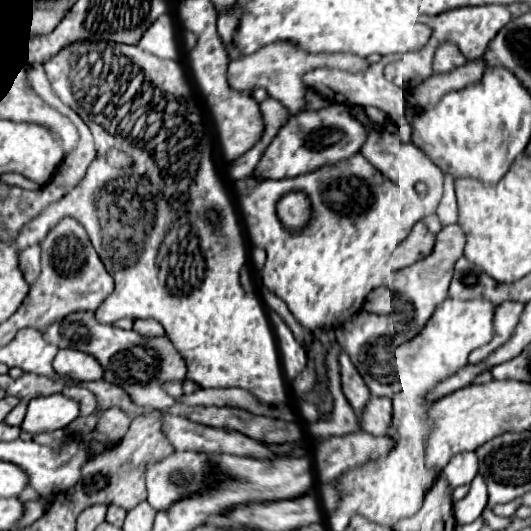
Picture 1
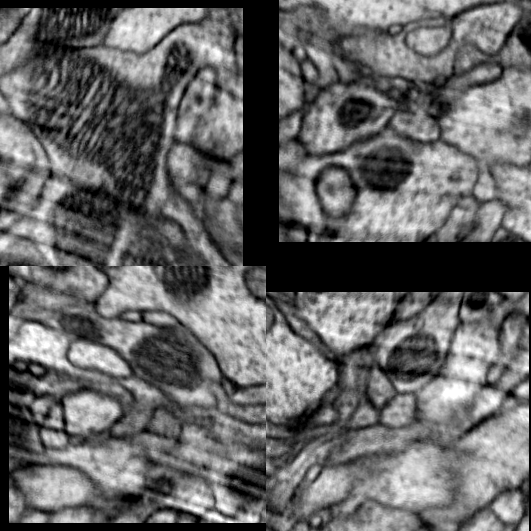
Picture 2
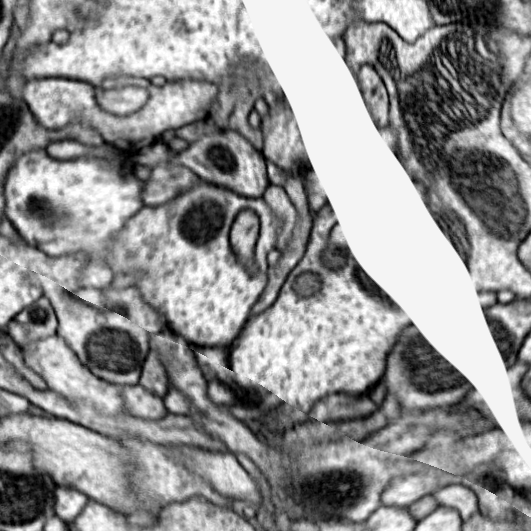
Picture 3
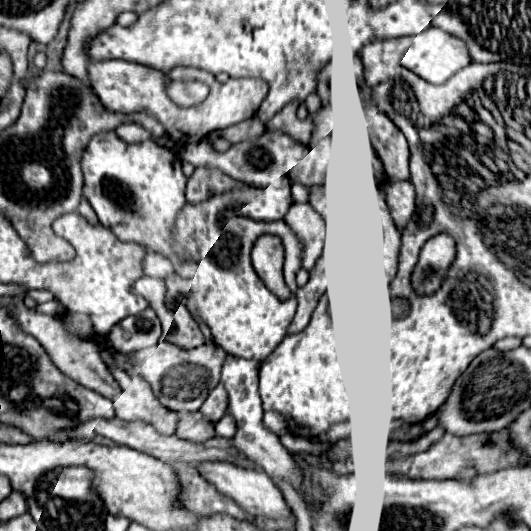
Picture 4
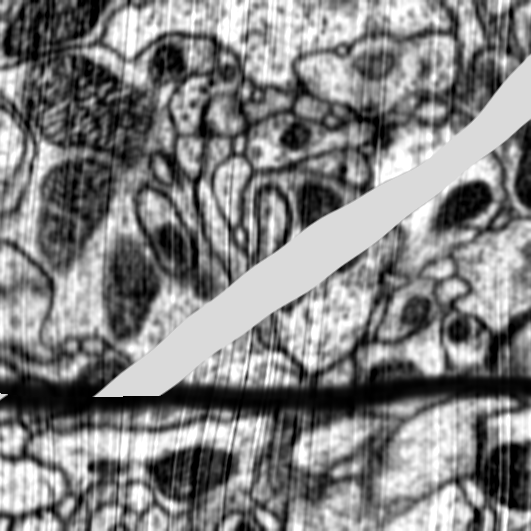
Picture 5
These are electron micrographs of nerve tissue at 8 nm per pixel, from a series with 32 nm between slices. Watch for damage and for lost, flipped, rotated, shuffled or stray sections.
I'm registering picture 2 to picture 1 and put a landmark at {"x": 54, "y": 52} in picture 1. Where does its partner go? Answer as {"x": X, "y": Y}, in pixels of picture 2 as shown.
{"x": 7, "y": 65}

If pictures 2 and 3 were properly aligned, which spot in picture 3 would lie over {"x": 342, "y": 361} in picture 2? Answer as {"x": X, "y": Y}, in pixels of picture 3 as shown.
{"x": 224, "y": 354}

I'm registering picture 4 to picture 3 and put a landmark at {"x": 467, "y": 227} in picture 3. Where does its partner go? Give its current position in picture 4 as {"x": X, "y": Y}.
{"x": 497, "y": 279}

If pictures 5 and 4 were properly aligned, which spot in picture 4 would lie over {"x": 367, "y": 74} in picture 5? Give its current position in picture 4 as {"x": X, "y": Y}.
{"x": 195, "y": 100}

